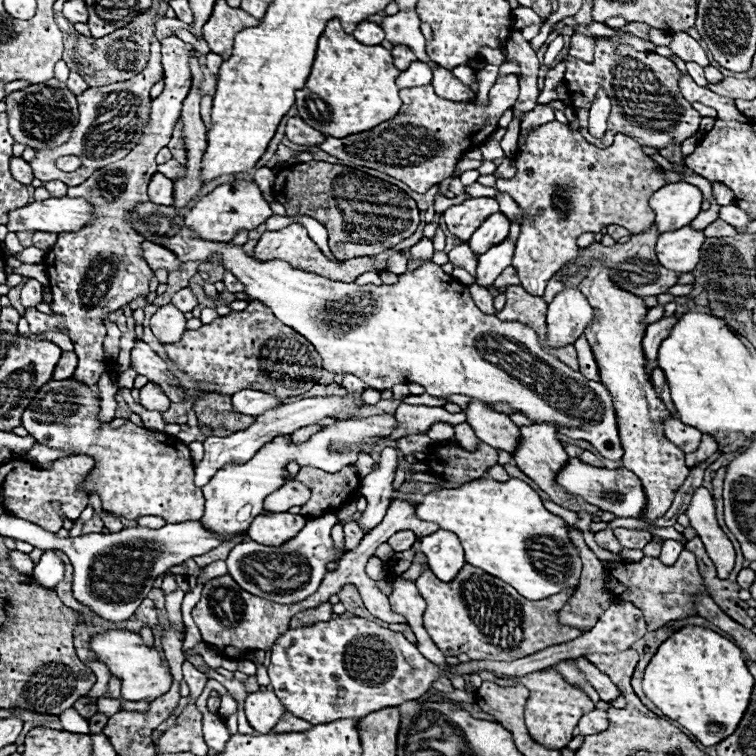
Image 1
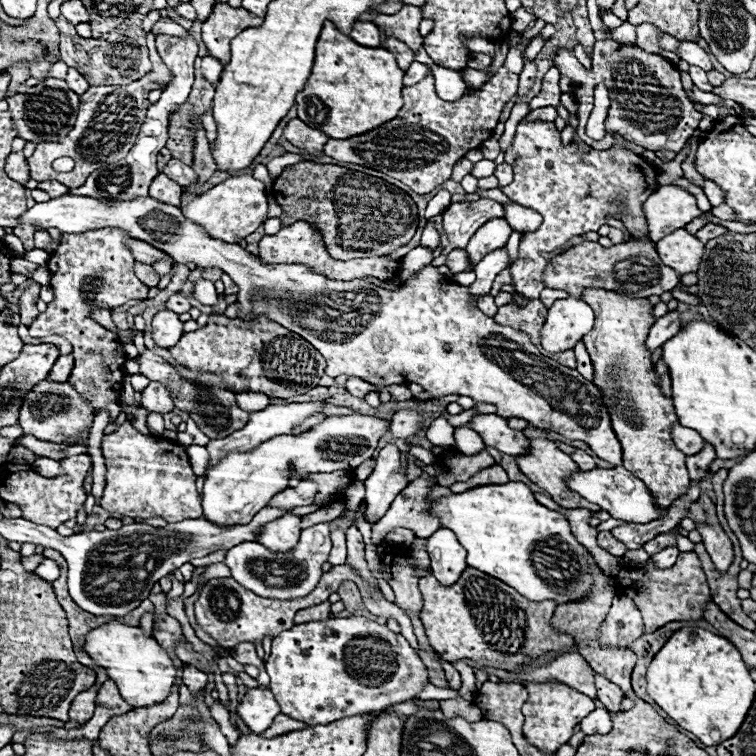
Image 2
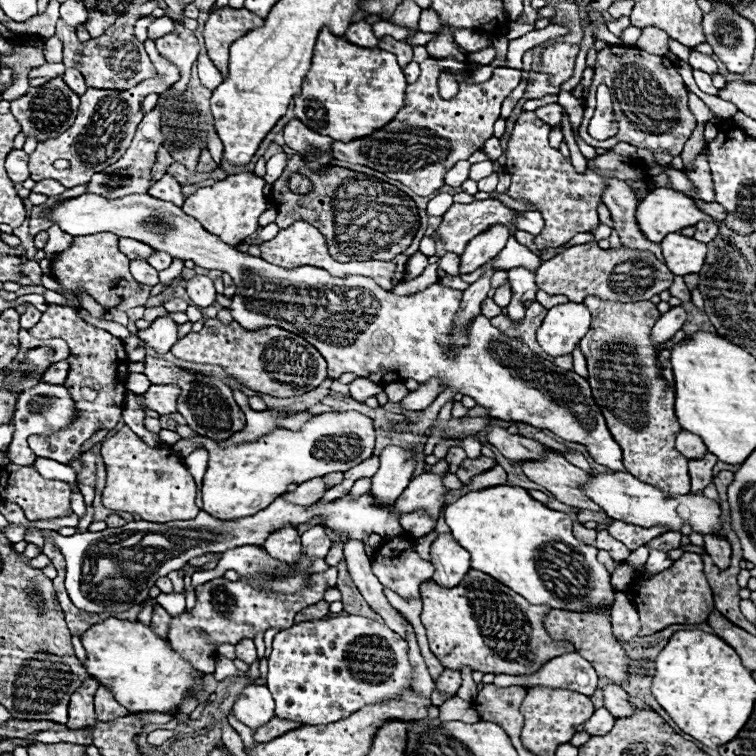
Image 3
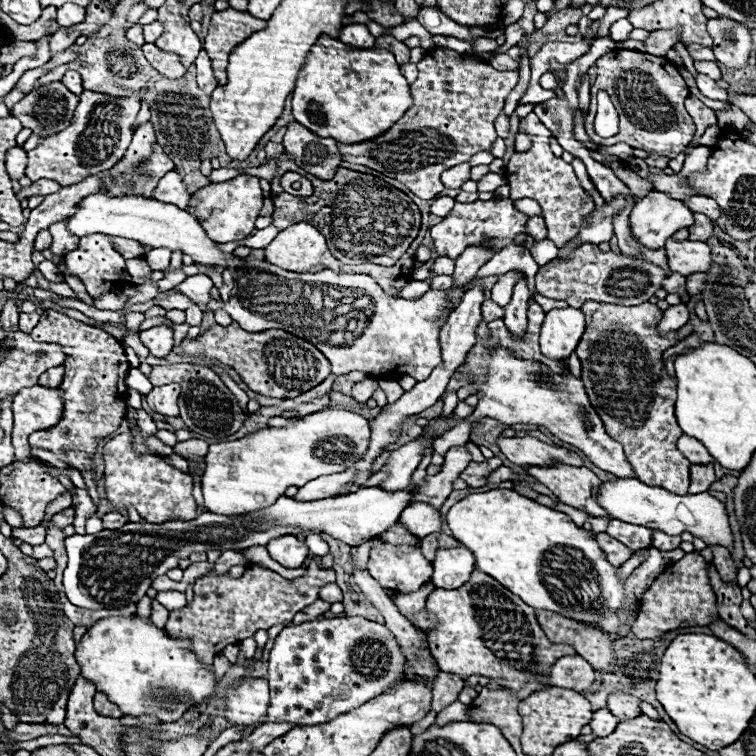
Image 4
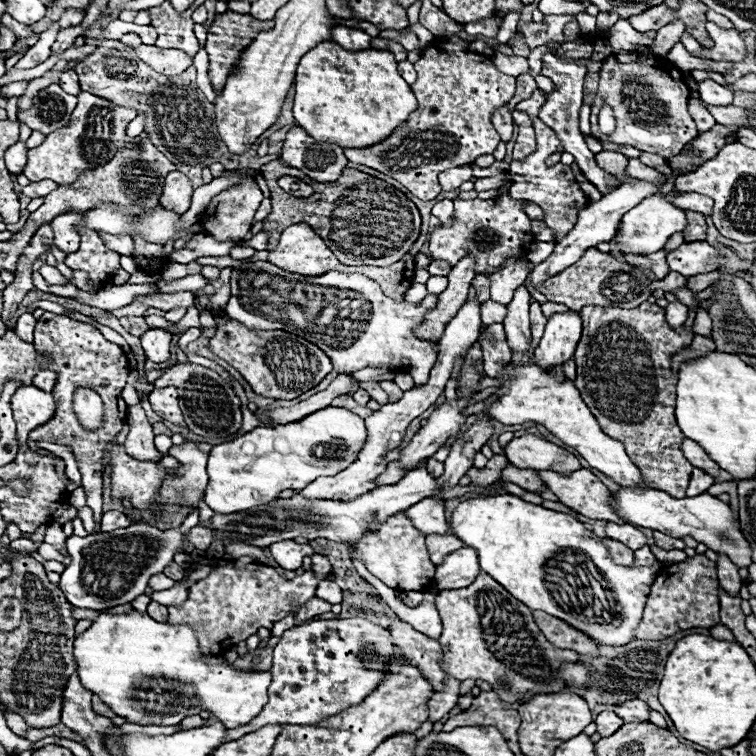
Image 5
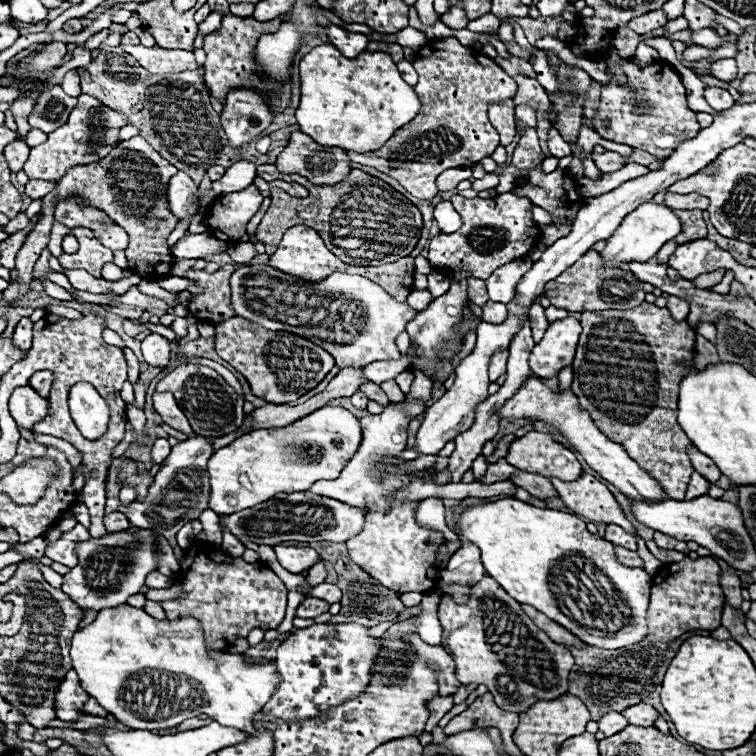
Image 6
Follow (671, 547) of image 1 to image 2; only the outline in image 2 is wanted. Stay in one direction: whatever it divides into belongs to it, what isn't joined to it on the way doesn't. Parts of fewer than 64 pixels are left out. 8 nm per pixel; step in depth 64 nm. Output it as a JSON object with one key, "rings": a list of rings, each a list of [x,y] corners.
{"rings":[[[668,546],[668,548],[664,548],[662,552],[654,554],[654,556],[652,556],[652,560],[656,562],[656,566],[658,566],[658,568],[670,568],[670,566],[676,562],[678,554],[680,554],[680,550],[678,550],[676,546]]]}

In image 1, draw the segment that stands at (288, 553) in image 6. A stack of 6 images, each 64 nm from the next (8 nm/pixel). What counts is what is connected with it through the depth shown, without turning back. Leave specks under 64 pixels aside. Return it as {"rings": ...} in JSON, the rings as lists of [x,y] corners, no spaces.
{"rings":[[[274,512],[274,514],[258,514],[250,528],[248,536],[266,546],[280,546],[290,540],[290,536],[298,534],[306,524],[306,518],[290,512]]]}

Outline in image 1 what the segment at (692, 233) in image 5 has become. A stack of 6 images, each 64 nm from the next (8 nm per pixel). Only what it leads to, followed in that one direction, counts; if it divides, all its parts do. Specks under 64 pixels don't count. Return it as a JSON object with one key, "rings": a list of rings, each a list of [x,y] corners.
{"rings":[[[714,220],[708,228],[704,228],[704,236],[734,236],[736,234],[736,230],[734,230],[734,226],[730,226],[728,222],[724,222],[724,220]]]}

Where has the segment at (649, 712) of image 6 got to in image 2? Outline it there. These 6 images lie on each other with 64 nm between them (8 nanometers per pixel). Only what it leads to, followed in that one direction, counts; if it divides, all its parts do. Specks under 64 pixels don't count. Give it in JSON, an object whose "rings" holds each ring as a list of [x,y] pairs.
{"rings":[[[594,674],[594,684],[598,690],[598,700],[610,710],[610,712],[620,712],[620,702],[624,698],[624,692],[612,684],[610,680],[606,680],[600,674]]]}

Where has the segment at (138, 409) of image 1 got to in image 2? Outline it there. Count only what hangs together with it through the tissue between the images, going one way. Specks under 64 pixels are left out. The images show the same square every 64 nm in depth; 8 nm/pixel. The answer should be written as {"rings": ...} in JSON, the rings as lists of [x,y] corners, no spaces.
{"rings":[[[148,412],[148,416],[146,416],[146,422],[148,422],[148,428],[150,428],[150,432],[152,434],[162,434],[166,428],[164,428],[164,420],[162,420],[162,414],[158,414],[158,412]]]}

